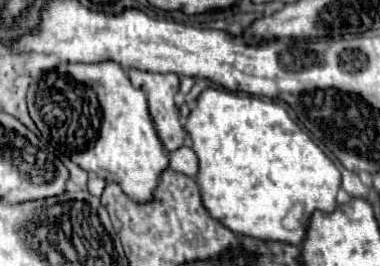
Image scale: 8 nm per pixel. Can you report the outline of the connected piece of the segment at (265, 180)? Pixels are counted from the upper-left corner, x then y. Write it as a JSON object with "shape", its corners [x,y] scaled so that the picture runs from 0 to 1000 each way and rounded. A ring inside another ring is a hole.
{"shape":[[[542,331],[516,383],[516,406],[500,421],[495,459],[489,459],[489,496],[505,519],[505,556],[521,586],[521,654],[516,654],[516,692],[526,714],[526,744],[537,782],[547,789],[547,805],[584,835],[595,857],[605,857],[621,880],[642,880],[658,895],[684,895],[684,902],[737,902],[737,910],[758,910],[768,925],[784,925],[805,880],[805,850],[811,850],[811,820],[826,789],[847,789],[847,797],[868,797],[884,782],[884,729],[895,714],[895,647],[889,632],[874,617],[874,602],[816,526],[811,504],[800,504],[784,466],[758,436],[758,421],[721,376],[684,376],[684,368],[653,368],[647,353],[621,353],[621,346],[600,346],[600,338],[568,338],[568,331]]]}

